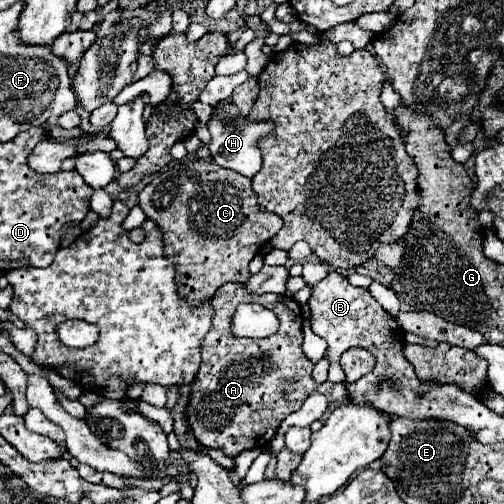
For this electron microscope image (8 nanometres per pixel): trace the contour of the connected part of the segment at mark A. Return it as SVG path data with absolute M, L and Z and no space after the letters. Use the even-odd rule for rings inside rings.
M224 284L212 296L210 304L214 308L212 328L200 344L202 364L200 364L200 370L194 378L194 382L192 382L192 394L190 394L190 402L188 402L188 424L192 426L194 436L202 446L218 448L226 456L236 458L244 450L268 446L270 440L274 438L280 422L288 414L300 410L300 406L304 404L304 400L312 392L324 392L322 390L324 384L316 384L312 380L314 364L302 352L302 320L304 318L302 318L302 308L294 298L274 296L274 294L250 296L250 292L246 292L246 288L242 284ZM242 302L256 302L256 304L272 310L280 320L278 332L268 338L260 338L260 340L232 338L230 336L230 320L232 320L236 306Z

